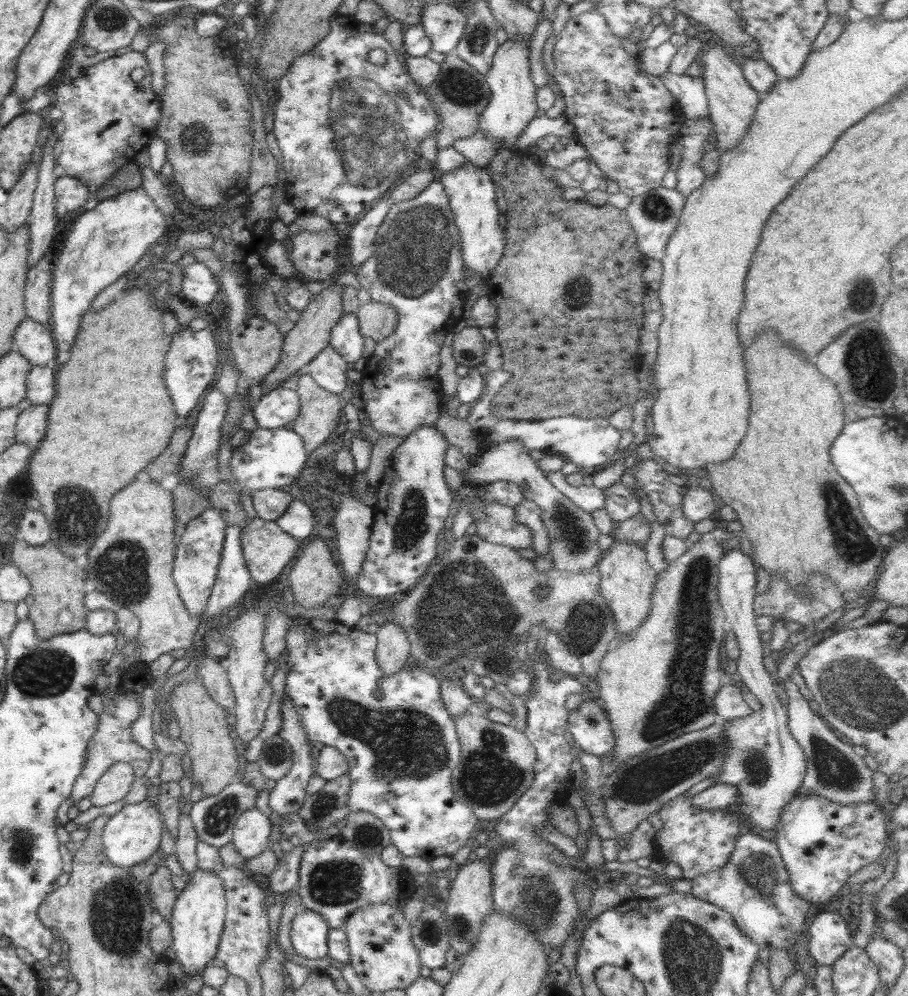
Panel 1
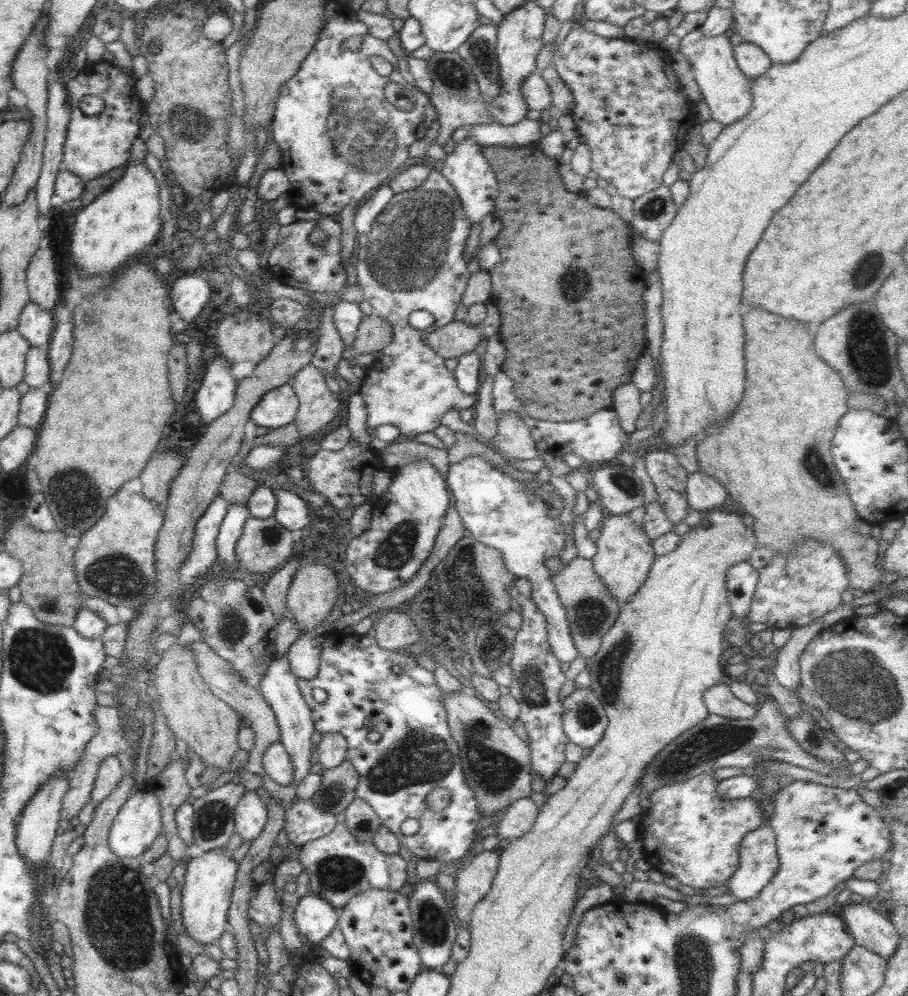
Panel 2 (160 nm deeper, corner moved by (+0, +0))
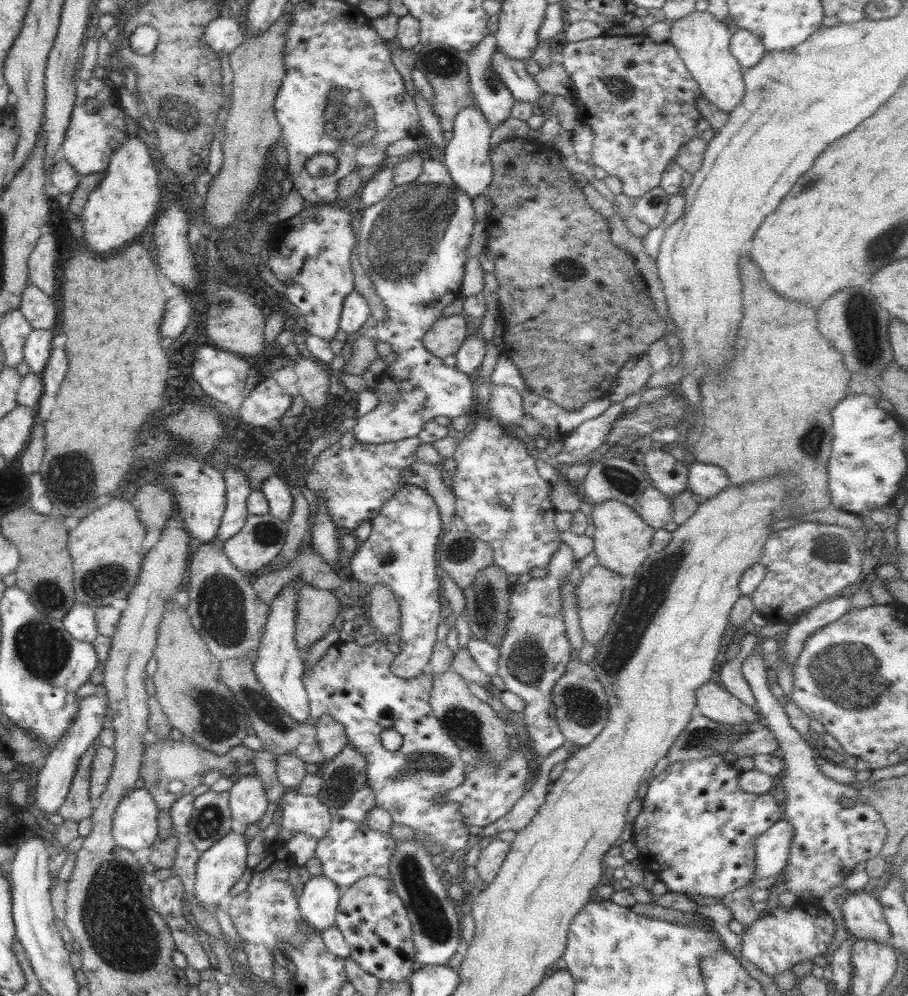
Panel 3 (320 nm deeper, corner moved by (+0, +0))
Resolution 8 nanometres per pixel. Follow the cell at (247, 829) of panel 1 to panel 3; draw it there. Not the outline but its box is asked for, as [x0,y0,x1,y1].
[227,774,269,827]

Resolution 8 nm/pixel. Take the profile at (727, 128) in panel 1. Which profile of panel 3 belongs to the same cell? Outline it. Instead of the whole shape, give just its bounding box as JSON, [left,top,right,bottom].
[668,11,745,114]

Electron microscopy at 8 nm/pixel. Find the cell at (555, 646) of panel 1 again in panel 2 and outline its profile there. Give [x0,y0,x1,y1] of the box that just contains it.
[444,455,579,663]

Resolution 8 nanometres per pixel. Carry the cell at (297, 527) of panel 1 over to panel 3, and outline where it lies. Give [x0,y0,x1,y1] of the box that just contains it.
[259,473,293,522]

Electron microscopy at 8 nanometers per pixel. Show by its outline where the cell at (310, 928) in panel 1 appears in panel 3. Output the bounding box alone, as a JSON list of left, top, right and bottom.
[298,876,341,931]

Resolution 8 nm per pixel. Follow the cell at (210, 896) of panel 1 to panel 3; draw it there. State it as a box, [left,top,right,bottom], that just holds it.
[195,825,248,912]

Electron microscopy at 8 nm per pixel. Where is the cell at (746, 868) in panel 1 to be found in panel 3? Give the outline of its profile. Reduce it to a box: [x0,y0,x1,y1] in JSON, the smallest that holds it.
[753,818,794,881]

